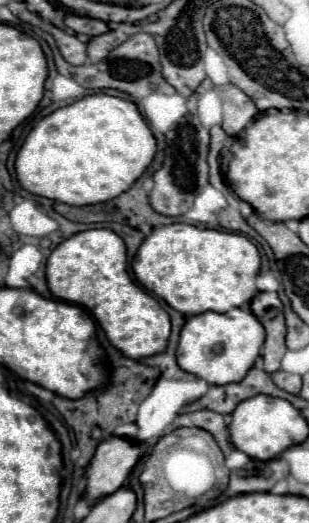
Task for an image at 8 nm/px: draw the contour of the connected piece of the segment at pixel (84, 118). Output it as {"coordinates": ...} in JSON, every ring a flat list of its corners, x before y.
{"coordinates":[[87,95,43,117,17,153,17,181,29,193,67,205,95,205,125,193,153,163,157,141,137,105,111,95]]}

